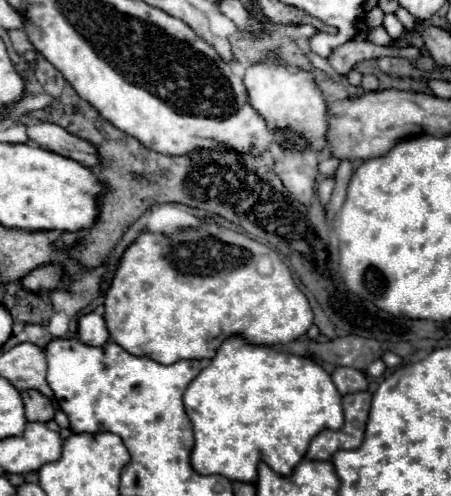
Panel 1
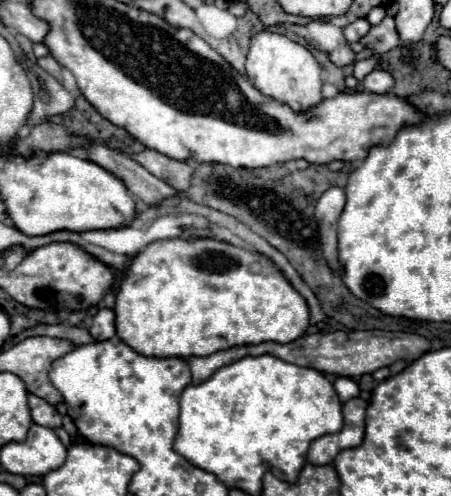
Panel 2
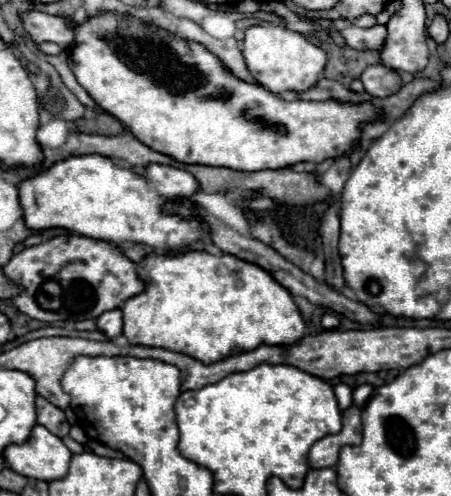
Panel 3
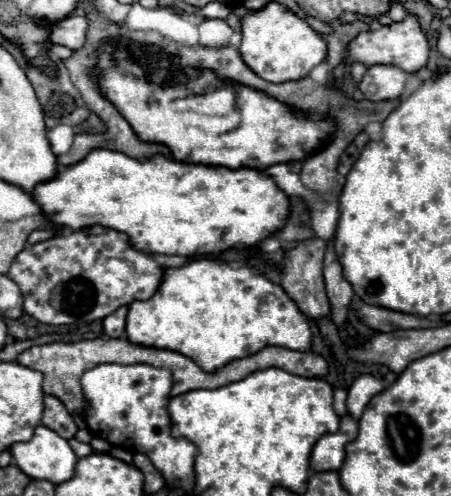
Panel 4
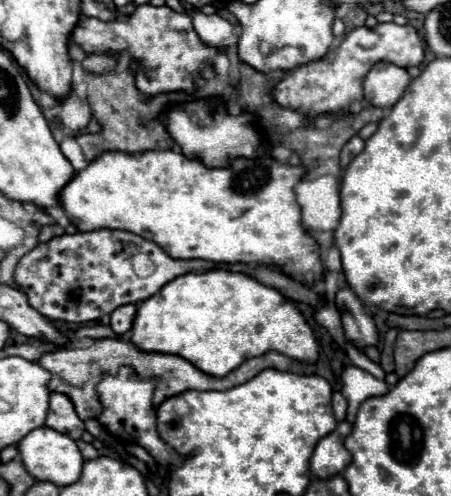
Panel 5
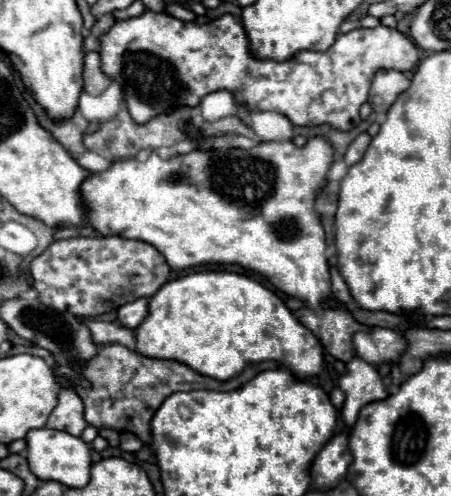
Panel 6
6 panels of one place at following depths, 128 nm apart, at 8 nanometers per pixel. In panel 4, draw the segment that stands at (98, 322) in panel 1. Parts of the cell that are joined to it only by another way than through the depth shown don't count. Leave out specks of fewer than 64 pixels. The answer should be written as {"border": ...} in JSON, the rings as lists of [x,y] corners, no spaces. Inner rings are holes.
{"border":[[[122,306],[118,308],[114,314],[106,316],[102,320],[102,326],[104,326],[104,332],[110,336],[110,338],[120,338],[124,334],[124,322],[126,322],[126,312],[128,308]]]}

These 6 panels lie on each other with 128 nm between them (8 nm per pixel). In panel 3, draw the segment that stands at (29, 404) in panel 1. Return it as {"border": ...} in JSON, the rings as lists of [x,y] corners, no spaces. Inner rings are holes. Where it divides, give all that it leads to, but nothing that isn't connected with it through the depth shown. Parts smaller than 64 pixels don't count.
{"border":[[[42,396],[36,398],[36,414],[38,414],[38,422],[42,426],[46,426],[52,434],[56,434],[60,438],[68,434],[70,424],[68,424],[64,412],[58,406],[54,406],[48,400],[44,400]]]}

